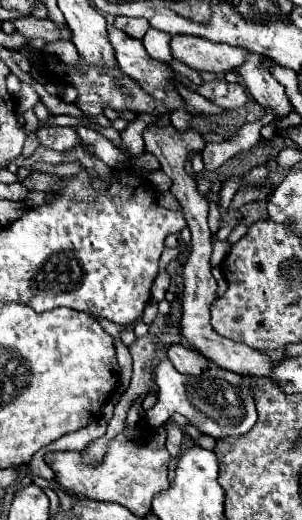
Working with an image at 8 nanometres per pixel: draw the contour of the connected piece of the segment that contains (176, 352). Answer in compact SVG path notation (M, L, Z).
M172 345L168 349L168 357L174 363L174 367L184 375L200 375L208 369L208 359L184 345Z

